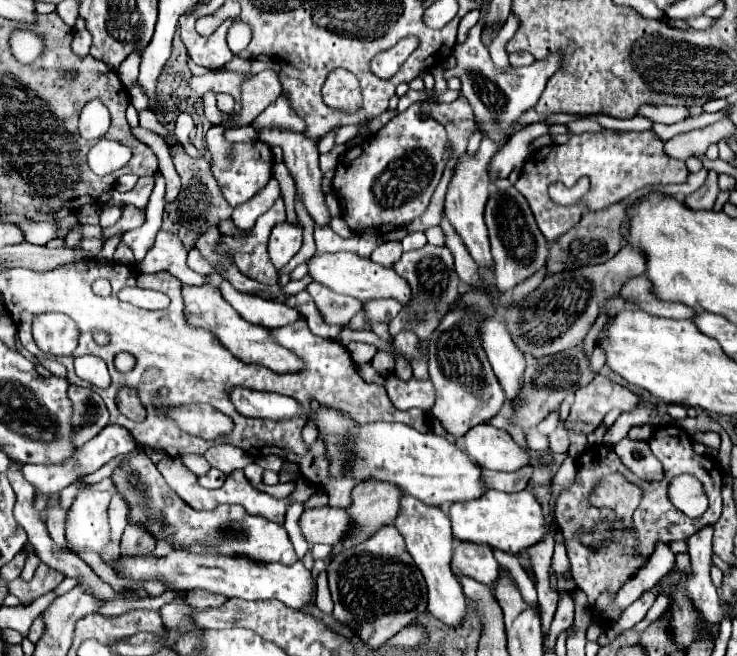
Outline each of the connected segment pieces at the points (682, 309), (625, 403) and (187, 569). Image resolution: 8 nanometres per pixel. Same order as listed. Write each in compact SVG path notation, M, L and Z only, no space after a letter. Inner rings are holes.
M646 275L634 277L632 281L628 281L626 287L620 291L620 297L626 299L628 303L638 305L642 311L658 315L658 317L668 317L668 319L694 319L696 317L696 311L692 307L658 299Z
M596 375L586 387L576 391L576 401L570 407L570 415L564 425L576 433L592 433L610 409L632 411L638 407L638 397L608 377Z
M290 503L286 513L284 528L286 529L294 548L297 548L298 560L294 565L280 565L280 563L268 563L268 565L254 565L252 561L246 561L244 557L220 557L220 555L192 555L188 551L172 551L164 559L154 559L152 555L140 557L140 561L124 561L122 563L122 577L130 579L164 579L170 581L176 589L188 591L188 589L206 589L210 593L220 593L230 597L240 597L248 601L258 599L278 599L284 605L292 609L302 609L310 605L312 595L316 593L316 583L312 579L312 573L302 565L302 559L310 546L303 537L298 525L300 516L304 511L302 503Z

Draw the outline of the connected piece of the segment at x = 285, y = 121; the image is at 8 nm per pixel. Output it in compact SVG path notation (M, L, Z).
M280 95L272 105L268 105L258 117L256 121L252 123L256 129L262 129L264 125L278 125L278 127L286 127L286 129L292 129L292 131L300 131L304 133L306 131L306 125L304 125L304 119L300 119L290 103L288 103L288 97Z

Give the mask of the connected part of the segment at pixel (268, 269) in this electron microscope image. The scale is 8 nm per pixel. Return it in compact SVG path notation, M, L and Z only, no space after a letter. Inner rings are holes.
M278 199L278 201L272 205L272 209L268 209L262 217L258 217L256 225L254 225L250 231L246 231L244 235L238 235L238 237L234 237L234 235L220 235L216 253L220 253L220 255L232 255L234 261L236 261L236 267L238 267L244 275L248 275L250 279L254 279L254 281L258 281L258 283L264 283L264 285L278 285L278 271L276 271L276 269L270 265L270 261L268 261L268 237L270 237L272 227L276 227L276 225L280 225L280 223L284 223L284 221L286 221L284 201Z

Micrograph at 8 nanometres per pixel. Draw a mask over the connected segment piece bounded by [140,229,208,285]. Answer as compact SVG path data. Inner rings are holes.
M160 229L156 233L156 241L146 253L144 261L140 263L142 273L158 273L158 271L168 271L174 277L178 277L186 285L204 285L208 283L206 275L198 275L186 265L186 249L182 241L174 233L166 233ZM202 277L206 281L202 281Z

